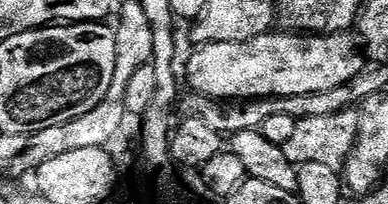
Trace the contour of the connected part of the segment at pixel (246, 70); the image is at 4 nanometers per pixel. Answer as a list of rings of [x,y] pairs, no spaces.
[[[271,33],[239,43],[205,43],[197,48],[198,52],[190,59],[184,75],[190,78],[190,87],[199,96],[219,101],[239,99],[279,99],[296,97],[304,93],[324,93],[336,89],[358,75],[363,74],[363,52],[353,34],[340,35],[303,35],[301,33]]]

